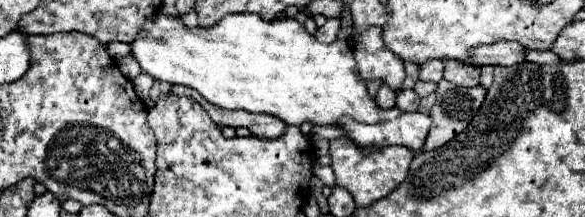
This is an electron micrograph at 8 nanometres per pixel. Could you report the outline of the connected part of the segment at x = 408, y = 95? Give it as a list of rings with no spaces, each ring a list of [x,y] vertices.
[[[403,89],[397,93],[397,107],[401,111],[417,111],[419,107],[419,95],[415,89]]]

